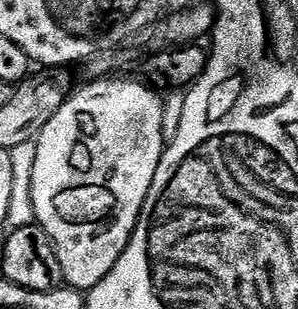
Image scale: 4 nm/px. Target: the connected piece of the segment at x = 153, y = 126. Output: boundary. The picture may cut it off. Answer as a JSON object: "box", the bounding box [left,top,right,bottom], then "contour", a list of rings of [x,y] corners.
{"box":[31,79,167,291],"contour":[[[117,79],[90,81],[82,84],[82,89],[74,88],[66,96],[63,107],[59,107],[59,111],[55,111],[55,115],[47,123],[47,127],[43,127],[35,138],[37,150],[35,151],[34,173],[31,175],[31,199],[34,201],[34,211],[37,216],[36,224],[40,225],[43,231],[47,231],[47,235],[53,241],[55,251],[59,255],[62,282],[68,288],[78,291],[88,291],[96,287],[109,274],[111,267],[115,267],[119,255],[123,255],[123,251],[135,231],[139,215],[143,211],[147,191],[151,191],[155,171],[159,171],[161,156],[165,153],[167,144],[163,139],[163,101],[158,90],[150,87],[141,79],[138,81],[113,80]]]}

